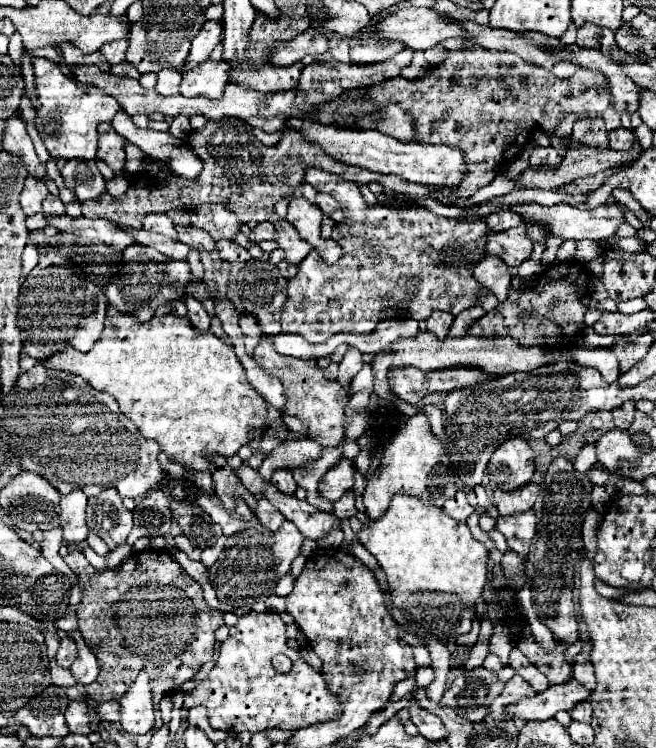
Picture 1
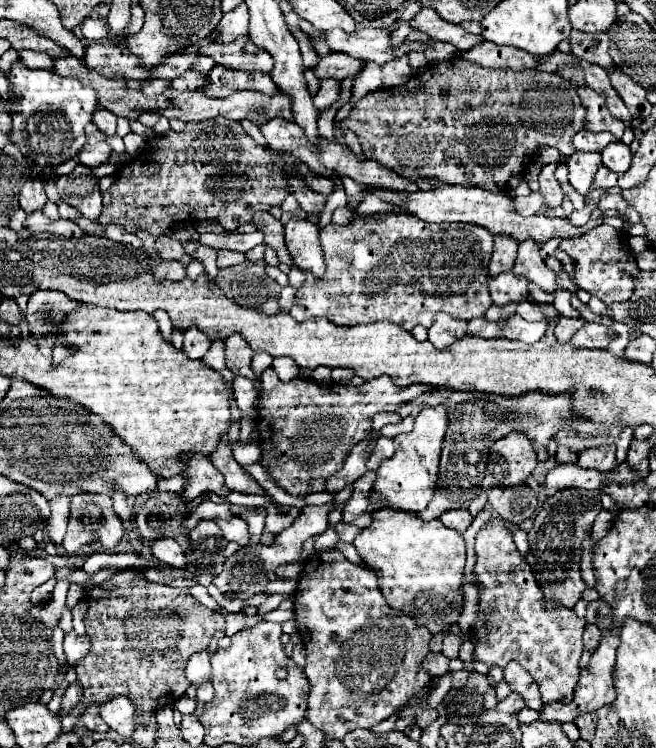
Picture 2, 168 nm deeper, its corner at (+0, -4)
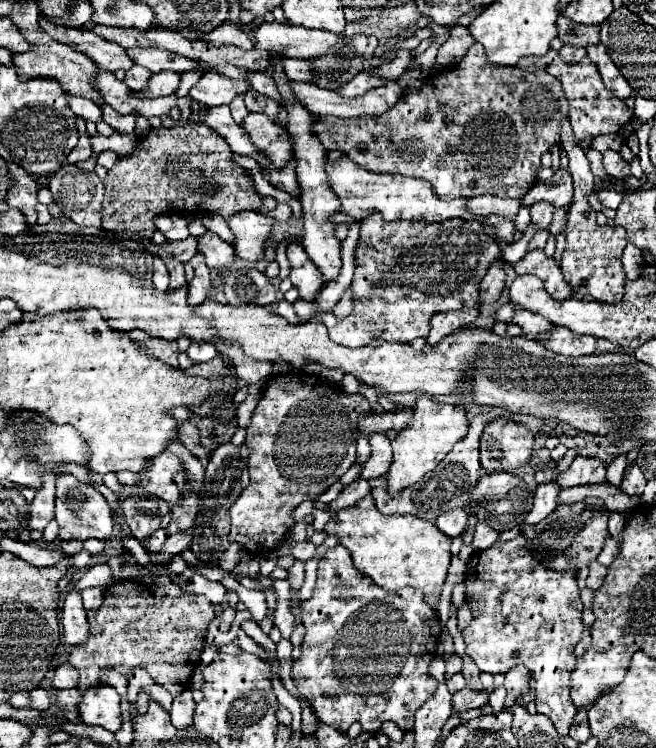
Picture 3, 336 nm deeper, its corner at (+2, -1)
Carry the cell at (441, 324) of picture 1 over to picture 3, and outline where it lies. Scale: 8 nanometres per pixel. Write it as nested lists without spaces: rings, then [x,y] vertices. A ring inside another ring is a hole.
[[[463,307],[457,311],[439,312],[431,318],[431,332],[427,342],[439,344],[455,330],[471,325],[479,316],[479,309]]]

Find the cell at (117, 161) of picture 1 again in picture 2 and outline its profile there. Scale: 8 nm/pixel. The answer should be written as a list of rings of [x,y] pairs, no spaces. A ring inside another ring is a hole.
[[[87,125],[87,143],[85,149],[79,153],[79,163],[87,167],[99,167],[101,163],[107,163],[111,157],[111,147],[105,141],[105,133],[99,131],[95,125]]]

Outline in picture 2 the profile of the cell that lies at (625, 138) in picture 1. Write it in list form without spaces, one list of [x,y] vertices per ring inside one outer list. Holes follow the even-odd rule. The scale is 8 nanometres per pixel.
[[[615,141],[615,143],[607,145],[601,151],[601,155],[603,155],[603,165],[615,173],[625,173],[629,169],[631,157],[633,157],[629,145],[625,145],[623,141]]]

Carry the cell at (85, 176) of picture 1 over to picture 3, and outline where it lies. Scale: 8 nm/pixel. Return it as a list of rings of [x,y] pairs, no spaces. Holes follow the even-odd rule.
[[[63,166],[49,182],[49,190],[53,194],[53,200],[61,208],[63,216],[73,220],[79,226],[101,226],[101,202],[103,202],[103,182],[95,172],[83,172],[77,166]]]

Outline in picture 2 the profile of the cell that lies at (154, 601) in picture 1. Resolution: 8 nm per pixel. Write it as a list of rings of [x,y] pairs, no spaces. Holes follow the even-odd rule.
[[[121,569],[115,575],[111,575],[105,583],[89,587],[85,603],[87,613],[83,621],[87,627],[87,637],[91,639],[91,649],[85,655],[85,659],[75,665],[77,679],[83,687],[81,707],[87,709],[89,705],[103,705],[105,701],[111,701],[119,695],[133,697],[138,716],[135,729],[141,725],[157,725],[153,711],[161,709],[163,705],[173,705],[185,695],[187,687],[191,685],[185,677],[185,665],[189,657],[197,651],[207,649],[215,631],[225,627],[223,613],[203,607],[185,589],[149,581],[143,569]]]

